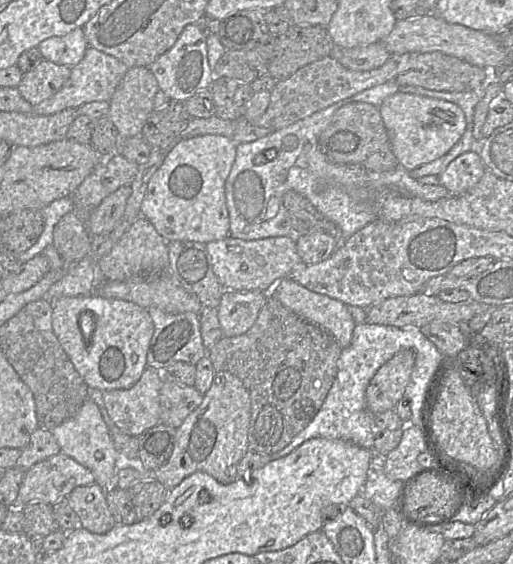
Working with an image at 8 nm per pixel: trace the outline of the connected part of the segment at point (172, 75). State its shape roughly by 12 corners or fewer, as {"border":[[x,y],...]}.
{"border":[[189,24],[151,66],[160,90],[185,102],[210,89],[207,37]]}

